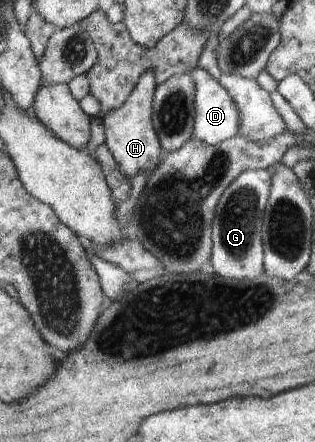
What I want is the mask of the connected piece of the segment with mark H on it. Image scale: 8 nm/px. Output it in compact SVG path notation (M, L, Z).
M151 70L145 72L139 78L139 82L137 82L131 94L129 94L129 98L125 100L125 104L119 108L115 108L115 110L109 110L105 114L105 118L102 118L105 131L105 144L113 155L115 162L117 162L119 170L130 181L139 172L145 172L150 175L157 168L157 164L161 162L161 157L164 155L152 122L152 102L157 87L155 74Z

